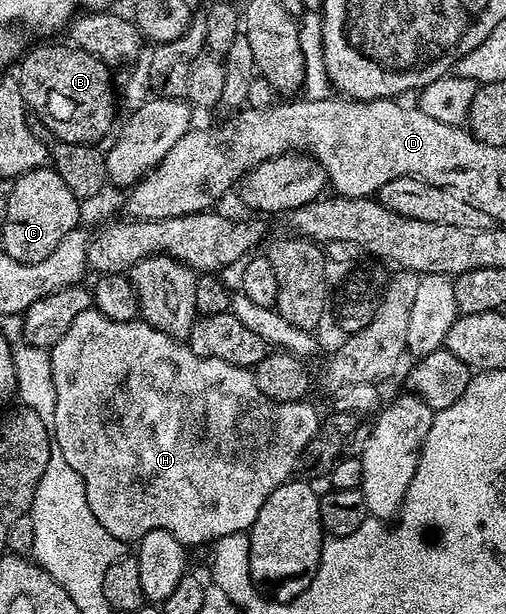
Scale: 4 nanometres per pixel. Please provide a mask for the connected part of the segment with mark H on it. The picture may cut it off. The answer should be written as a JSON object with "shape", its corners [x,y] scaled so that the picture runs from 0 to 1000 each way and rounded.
{"shape":[[[180,498],[166,505],[166,511],[142,518],[142,531],[134,531],[125,547],[107,555],[97,575],[103,622],[111,632],[109,671],[103,679],[105,721],[113,736],[142,759],[142,765],[158,772],[174,824],[182,824],[190,850],[198,850],[198,857],[206,857],[206,863],[213,863],[213,870],[221,870],[235,883],[273,883],[281,873],[304,863],[332,865],[366,889],[407,884],[413,888],[443,871],[484,868],[506,850],[506,837],[514,837],[514,824],[522,824],[530,805],[538,805],[545,792],[565,787],[583,774],[601,726],[617,720],[617,707],[625,707],[628,699],[632,671],[626,671],[613,655],[545,655],[514,642],[514,629],[506,629],[506,616],[496,601],[458,596],[435,583],[391,580],[377,570],[374,559],[308,537],[279,518],[253,524],[221,524],[221,518],[206,518],[206,511]]]}

